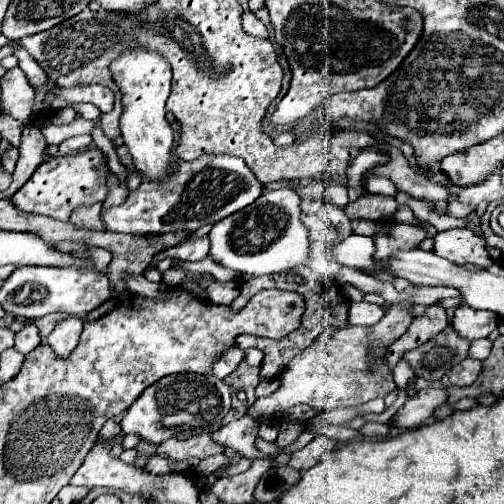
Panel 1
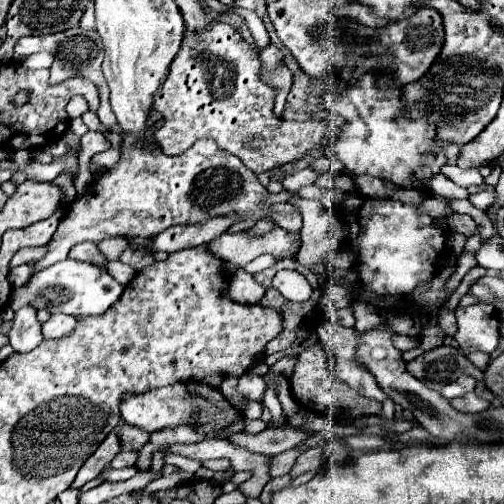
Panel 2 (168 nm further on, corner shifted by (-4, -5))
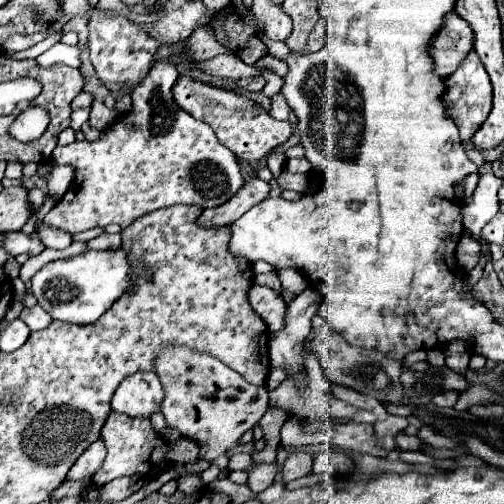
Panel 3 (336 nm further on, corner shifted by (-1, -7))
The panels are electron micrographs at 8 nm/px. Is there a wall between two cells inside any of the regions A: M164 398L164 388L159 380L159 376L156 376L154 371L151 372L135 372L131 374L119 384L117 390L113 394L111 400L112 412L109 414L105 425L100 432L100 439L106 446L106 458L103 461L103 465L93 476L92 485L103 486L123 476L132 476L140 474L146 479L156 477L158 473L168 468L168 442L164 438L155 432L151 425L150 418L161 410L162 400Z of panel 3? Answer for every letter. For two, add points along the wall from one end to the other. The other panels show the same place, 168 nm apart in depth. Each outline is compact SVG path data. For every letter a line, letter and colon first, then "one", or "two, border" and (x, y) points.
A: two, border (112, 411), (119, 411), (132, 417), (141, 416), (149, 419)

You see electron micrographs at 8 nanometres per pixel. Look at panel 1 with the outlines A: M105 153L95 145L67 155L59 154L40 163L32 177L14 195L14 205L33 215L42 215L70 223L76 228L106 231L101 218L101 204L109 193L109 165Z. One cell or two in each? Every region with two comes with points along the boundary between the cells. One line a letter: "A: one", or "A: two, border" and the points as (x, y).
A: two, border (101, 203), (96, 202), (90, 205), (79, 206), (69, 215), (69, 219)

